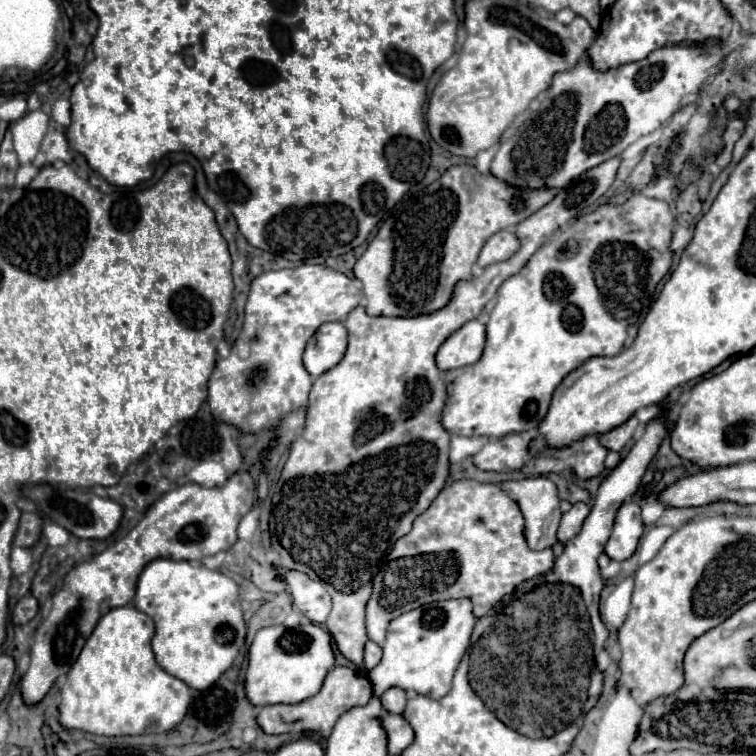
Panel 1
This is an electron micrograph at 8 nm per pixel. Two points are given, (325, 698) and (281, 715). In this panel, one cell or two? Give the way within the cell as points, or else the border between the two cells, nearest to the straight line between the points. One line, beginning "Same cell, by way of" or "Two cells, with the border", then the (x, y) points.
Same cell, by way of (305, 711)

